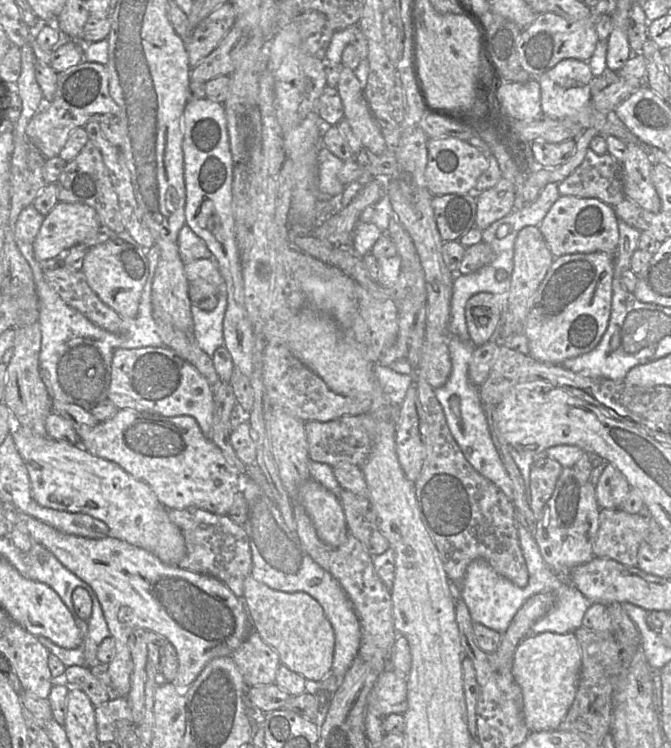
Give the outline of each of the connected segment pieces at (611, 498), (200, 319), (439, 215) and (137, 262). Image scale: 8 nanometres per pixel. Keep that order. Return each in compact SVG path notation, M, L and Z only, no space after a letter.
M605 464L595 485L595 495L601 509L621 508L632 487L625 476L612 464Z
M217 293L218 305L212 311L206 311L192 304L191 314L193 332L198 346L209 356L220 347L223 347L223 319L228 301L223 293Z
M446 194L434 196L431 206L441 239L458 241L475 224L477 195Z
M125 230L116 237L90 247L84 257L81 272L91 289L111 309L123 318L138 313L142 292L149 275L146 248L137 243Z

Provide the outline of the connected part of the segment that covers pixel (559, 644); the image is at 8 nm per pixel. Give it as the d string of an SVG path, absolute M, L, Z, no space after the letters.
M574 633L526 635L513 655L512 673L522 690L523 714L531 732L558 729L577 692L581 650Z

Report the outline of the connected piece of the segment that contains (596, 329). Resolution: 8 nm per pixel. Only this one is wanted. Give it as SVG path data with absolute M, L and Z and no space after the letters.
M605 252L568 254L554 259L526 315L523 333L528 342L528 356L542 363L561 365L565 360L586 354L598 345L610 319L613 269L613 255Z

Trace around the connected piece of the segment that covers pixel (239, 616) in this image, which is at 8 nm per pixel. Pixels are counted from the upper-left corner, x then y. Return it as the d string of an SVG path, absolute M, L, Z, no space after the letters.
M1 504L7 510L11 529L16 528L28 534L35 543L46 548L63 566L86 582L95 593L110 637L115 642L115 654L108 663L110 699L126 697L130 690L132 659L128 639L137 628L164 636L174 646L178 669L172 683L177 688L189 686L212 659L232 657L252 629L242 599L213 576L169 566L154 554L112 536L89 539L64 534Z

